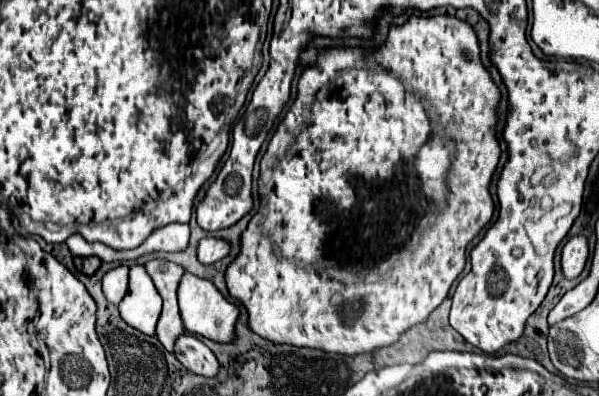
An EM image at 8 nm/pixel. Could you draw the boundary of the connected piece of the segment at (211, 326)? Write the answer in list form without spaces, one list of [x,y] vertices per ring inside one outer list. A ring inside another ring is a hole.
[[[186,273],[180,281],[178,305],[180,305],[182,321],[188,333],[202,335],[218,343],[226,343],[226,341],[232,343],[236,339],[236,321],[240,317],[240,309],[234,303],[230,303],[208,279],[200,279],[200,277]]]

